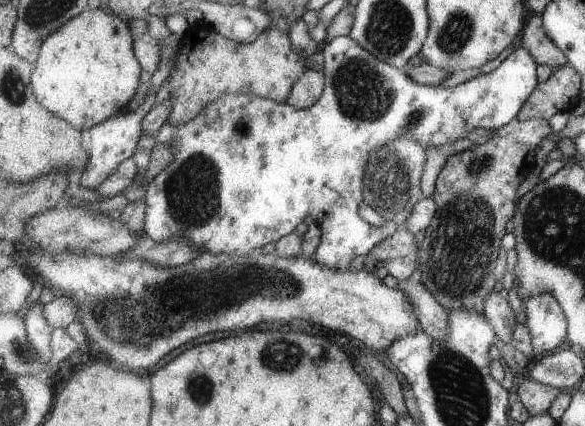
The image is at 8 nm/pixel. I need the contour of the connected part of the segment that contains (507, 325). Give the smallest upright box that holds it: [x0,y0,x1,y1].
[483,293,518,344]

